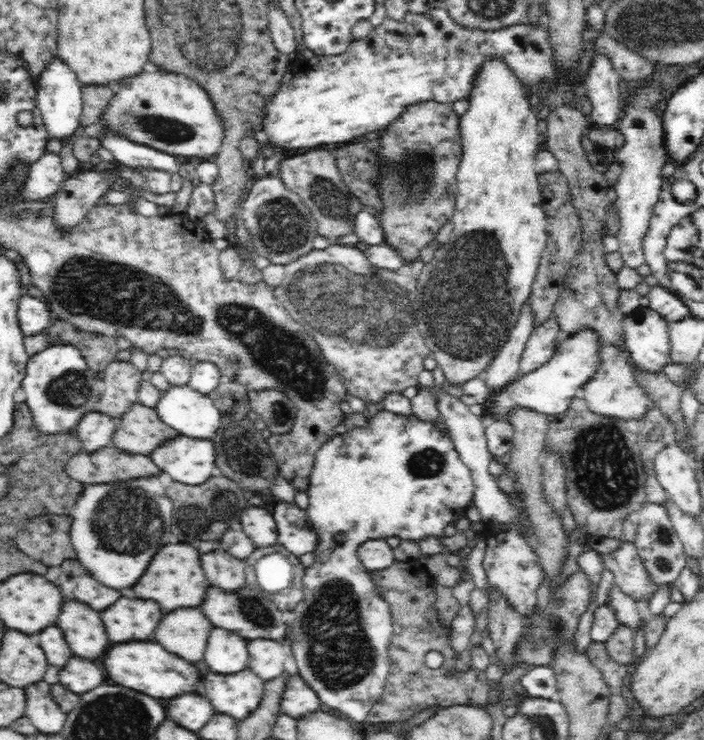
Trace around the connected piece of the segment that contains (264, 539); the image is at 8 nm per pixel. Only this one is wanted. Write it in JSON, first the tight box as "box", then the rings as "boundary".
{"box":[239,507,279,548],"boundary":[[[248,507],[239,516],[241,529],[258,548],[279,545],[279,535],[274,515],[260,507]]]}

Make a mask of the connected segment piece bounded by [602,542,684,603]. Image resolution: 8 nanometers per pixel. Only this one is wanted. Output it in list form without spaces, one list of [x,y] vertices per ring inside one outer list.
[[[625,542],[620,549],[606,553],[602,562],[614,574],[615,583],[634,602],[647,602],[657,593],[668,593],[671,602],[683,603],[682,593],[674,583],[657,582],[644,565],[633,543]]]

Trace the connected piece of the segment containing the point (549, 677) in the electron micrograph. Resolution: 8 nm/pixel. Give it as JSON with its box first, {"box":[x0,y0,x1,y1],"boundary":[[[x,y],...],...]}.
{"box":[518,664,556,701],"boundary":[[[549,664],[531,666],[518,682],[518,688],[533,697],[556,701],[556,672]]]}

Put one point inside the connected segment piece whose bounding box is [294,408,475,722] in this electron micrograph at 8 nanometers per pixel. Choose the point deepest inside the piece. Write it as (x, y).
(399, 477)

